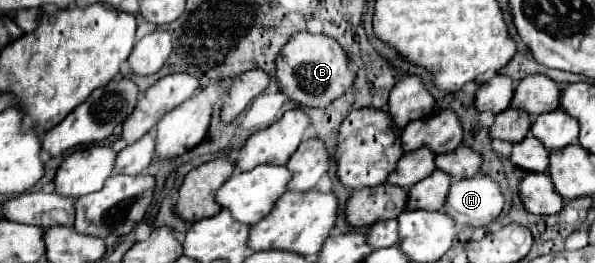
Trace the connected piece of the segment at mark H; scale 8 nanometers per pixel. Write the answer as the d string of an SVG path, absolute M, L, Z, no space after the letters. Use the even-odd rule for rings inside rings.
M476 176L468 180L452 182L448 198L444 202L444 212L454 218L460 226L486 226L504 208L504 196L498 184L490 176Z

